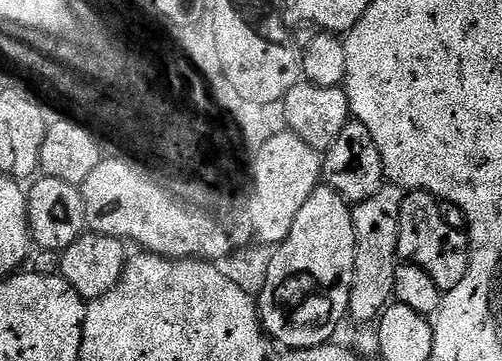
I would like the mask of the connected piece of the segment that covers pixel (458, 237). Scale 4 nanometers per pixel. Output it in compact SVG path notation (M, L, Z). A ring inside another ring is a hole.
M421 189L405 192L402 199L402 211L398 223L397 258L409 265L422 267L434 283L438 283L441 294L454 291L462 279L466 279L466 271L470 267L472 245L468 241L465 230L450 227L446 219L442 219L440 201L433 195Z

